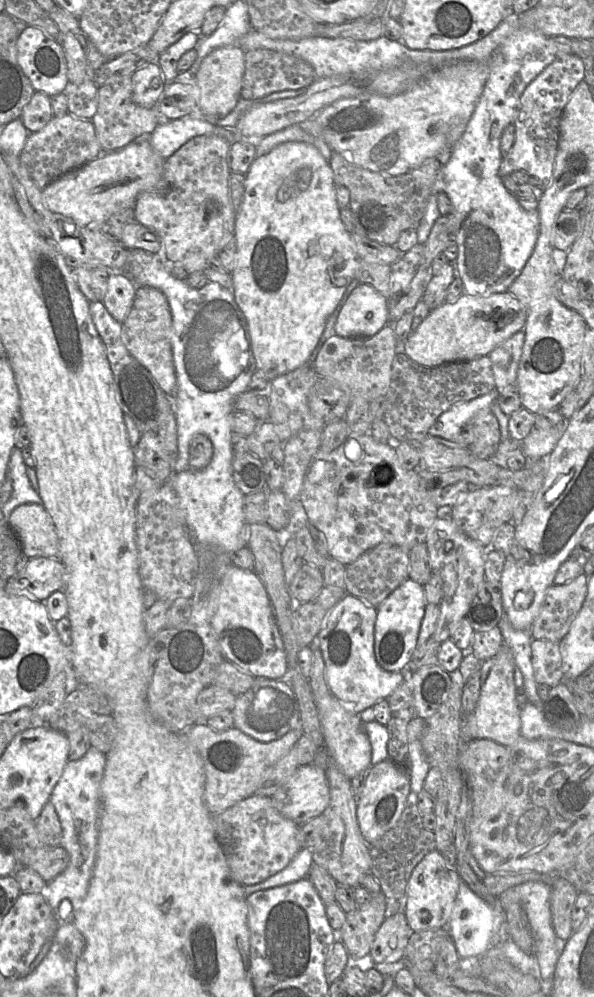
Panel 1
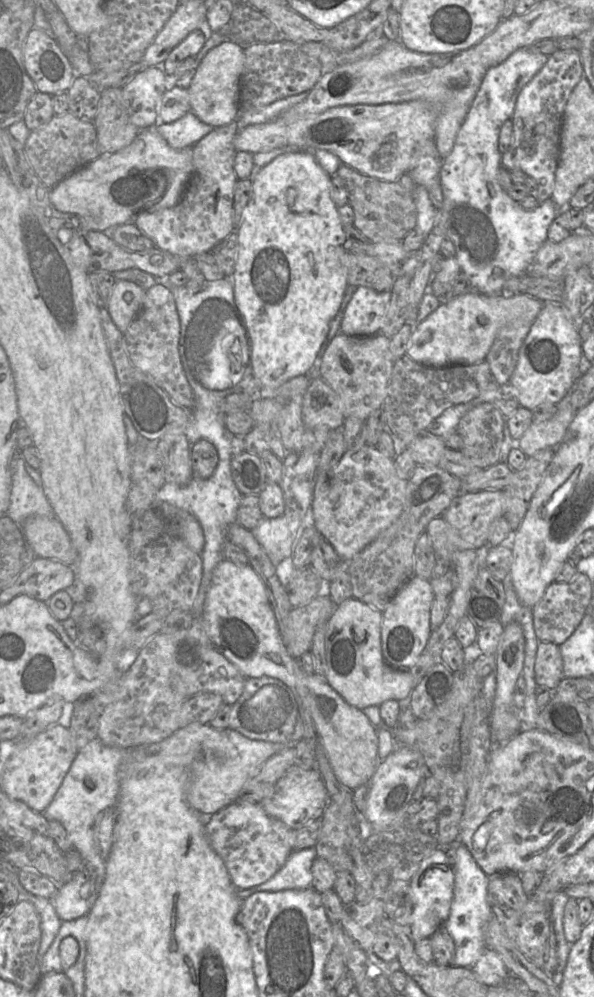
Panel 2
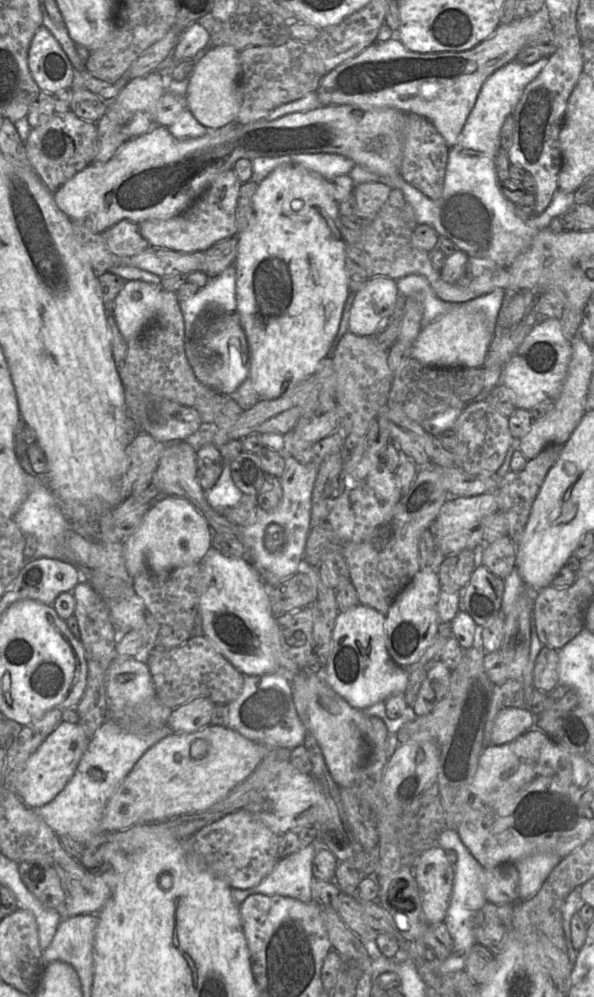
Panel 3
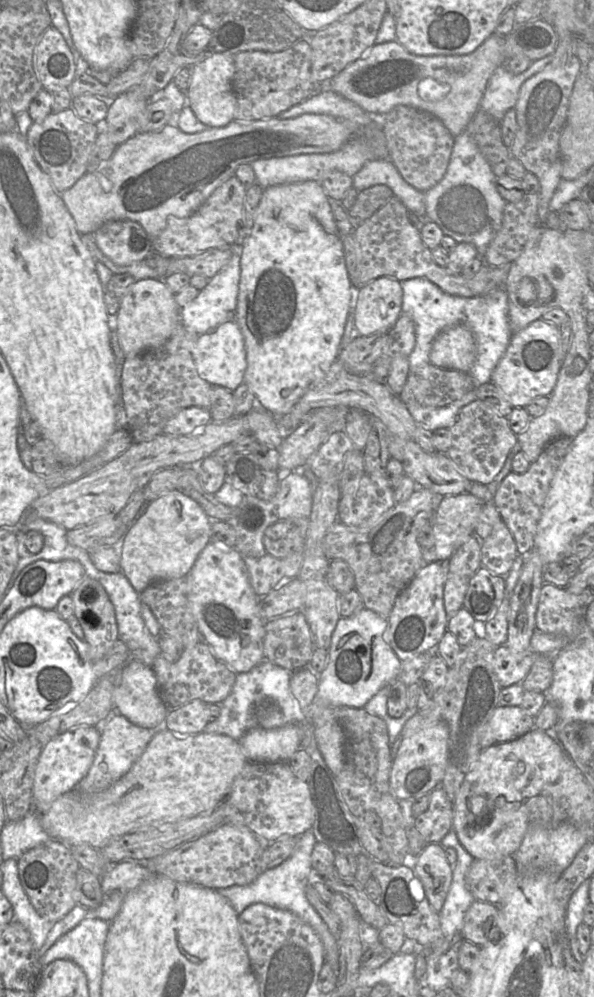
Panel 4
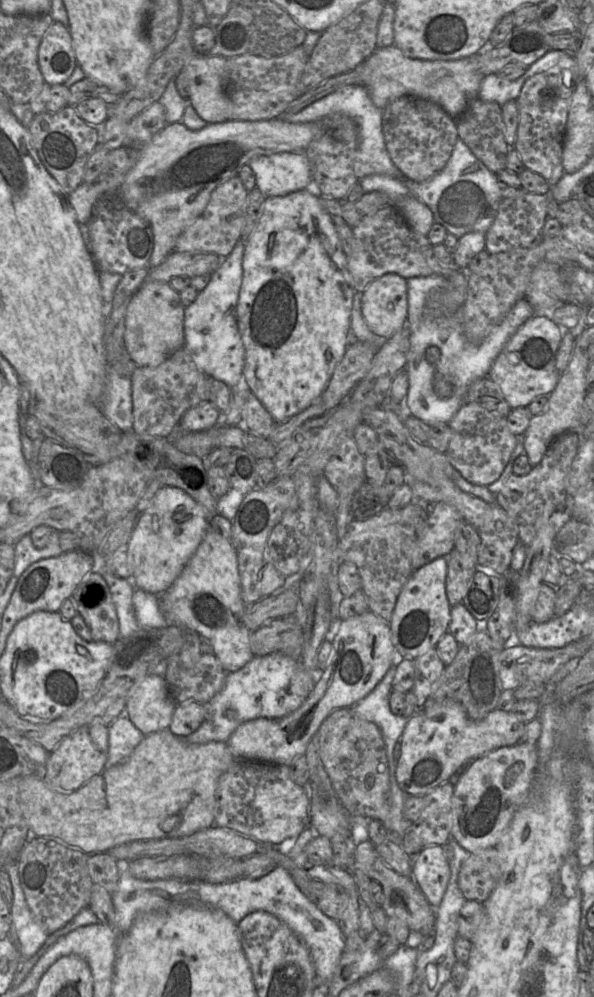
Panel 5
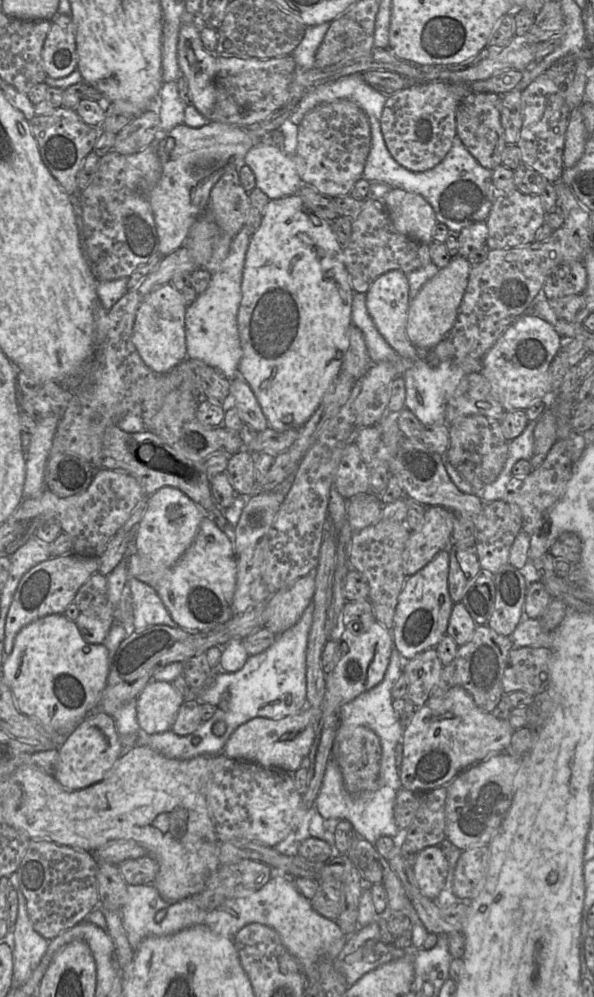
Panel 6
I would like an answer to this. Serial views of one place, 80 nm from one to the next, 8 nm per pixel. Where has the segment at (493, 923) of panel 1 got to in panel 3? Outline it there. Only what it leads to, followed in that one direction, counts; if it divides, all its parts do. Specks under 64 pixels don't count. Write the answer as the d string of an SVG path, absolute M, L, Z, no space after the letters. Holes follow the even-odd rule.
M443 830L439 833L437 842L443 849L454 850L458 857L457 863L454 865L450 903L444 919L444 923L453 939L454 947L451 954L445 960L439 962L439 972L441 974L454 974L458 971L464 971L466 958L471 948L477 943L472 922L476 912L487 902L484 895L484 867L468 851L457 830Z

